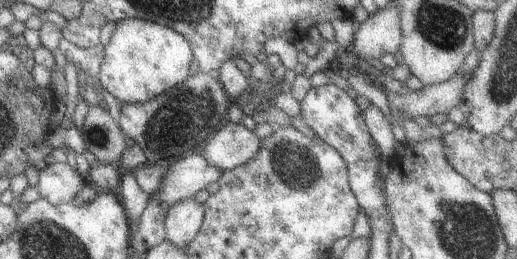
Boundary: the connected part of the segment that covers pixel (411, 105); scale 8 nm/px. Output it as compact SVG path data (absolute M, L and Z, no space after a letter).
M455 74L444 82L423 85L420 90L406 91L397 94L385 91L387 109L390 114L389 128L396 142L404 141L403 121L411 120L416 116L429 117L438 113L448 113L451 108L457 107L461 100L463 84L468 74Z

